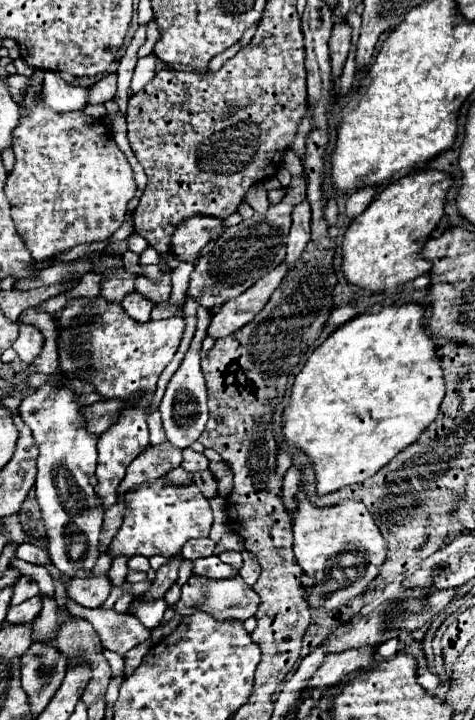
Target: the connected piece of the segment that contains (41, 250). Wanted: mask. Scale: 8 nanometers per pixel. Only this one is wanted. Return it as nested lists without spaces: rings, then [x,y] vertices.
[[[37,105],[33,113],[21,115],[19,125],[13,129],[13,137],[15,167],[7,177],[5,193],[13,207],[11,219],[15,221],[15,227],[23,235],[23,241],[35,261],[47,263],[57,253],[75,245],[105,241],[121,227],[129,199],[135,196],[137,187],[125,155],[119,151],[111,131],[101,119],[87,117],[81,111],[59,115],[43,105]]]

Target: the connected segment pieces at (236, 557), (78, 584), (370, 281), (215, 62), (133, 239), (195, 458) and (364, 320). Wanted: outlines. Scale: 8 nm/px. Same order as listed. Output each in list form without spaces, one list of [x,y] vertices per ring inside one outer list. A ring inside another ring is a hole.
[[[221,551],[221,553],[219,553],[219,559],[221,559],[223,563],[233,565],[235,569],[241,569],[241,563],[243,563],[241,553],[237,553],[237,551]]]
[[[105,575],[91,579],[69,579],[65,591],[67,597],[71,597],[83,607],[99,607],[109,597],[111,583]]]
[[[435,169],[415,171],[395,183],[389,183],[369,207],[353,219],[341,243],[341,273],[345,279],[367,293],[381,293],[397,285],[407,285],[427,273],[431,263],[419,251],[431,231],[443,217],[445,193],[451,179]]]
[[[237,42],[237,43],[235,43],[235,45],[232,45],[229,49],[226,49],[219,55],[215,56],[209,62],[207,71],[215,72],[215,71],[219,70],[223,66],[225,61],[227,61],[231,57],[235,56],[237,51],[239,51],[239,49],[241,49],[241,45],[239,44],[239,42]]]
[[[133,233],[129,239],[127,239],[127,243],[129,243],[129,251],[133,251],[133,253],[137,253],[137,255],[141,255],[149,245],[147,245],[147,241],[141,237],[141,235],[137,235],[137,233]]]
[[[185,449],[183,451],[183,463],[181,463],[181,467],[185,471],[195,473],[195,471],[207,469],[207,465],[209,465],[209,461],[207,461],[207,457],[203,453],[195,453],[193,449]]]
[[[417,303],[387,305],[377,313],[363,313],[335,329],[307,359],[295,377],[293,393],[283,415],[283,439],[303,451],[315,473],[317,497],[347,485],[363,483],[397,453],[421,437],[435,421],[445,395],[443,371],[435,355],[437,345],[425,331],[423,307]]]

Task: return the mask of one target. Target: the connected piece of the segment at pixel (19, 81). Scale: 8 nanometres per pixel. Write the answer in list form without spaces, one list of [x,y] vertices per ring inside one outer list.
[[[19,74],[7,76],[5,78],[5,82],[11,89],[19,90],[21,89],[26,90],[30,85],[30,79]]]

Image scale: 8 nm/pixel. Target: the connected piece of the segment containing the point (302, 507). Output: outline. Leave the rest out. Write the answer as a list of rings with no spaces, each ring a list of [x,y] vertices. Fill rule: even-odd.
[[[299,495],[299,507],[293,515],[293,537],[295,537],[293,553],[297,563],[311,579],[315,579],[311,593],[307,597],[307,603],[311,609],[321,609],[321,611],[339,609],[341,605],[349,603],[353,597],[363,593],[369,581],[377,577],[381,563],[385,561],[385,555],[387,555],[387,543],[381,537],[367,507],[359,499],[347,499],[333,507],[319,509],[319,507],[313,507],[303,495]]]

